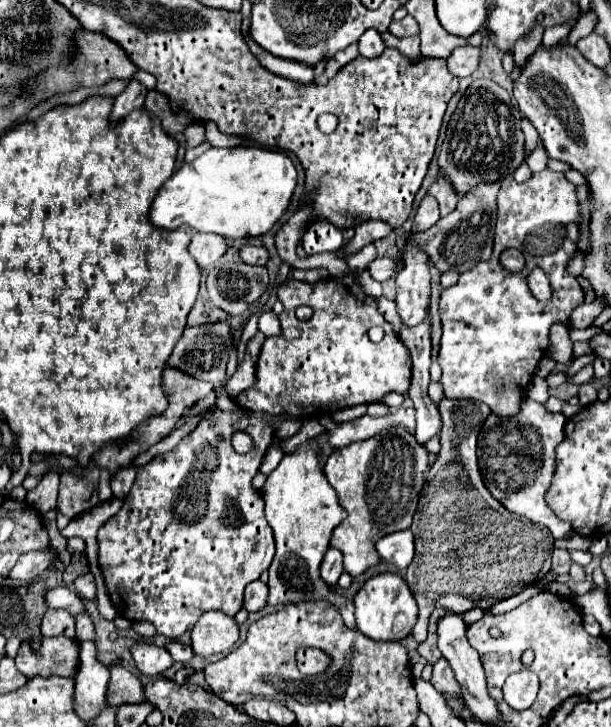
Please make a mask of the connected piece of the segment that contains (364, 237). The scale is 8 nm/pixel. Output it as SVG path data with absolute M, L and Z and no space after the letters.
M368 220L366 224L358 224L356 226L356 236L350 240L346 252L348 254L356 252L356 250L364 248L366 244L372 244L372 242L376 242L380 238L386 238L390 232L392 232L390 224L386 224L382 220Z

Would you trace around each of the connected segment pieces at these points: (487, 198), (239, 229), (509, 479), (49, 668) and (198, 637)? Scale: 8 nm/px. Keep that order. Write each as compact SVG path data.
M500 182L478 184L466 196L460 198L454 212L450 212L446 218L440 218L438 224L434 224L430 230L416 232L410 240L414 240L414 244L420 244L428 252L430 262L440 272L448 272L448 270L466 272L474 264L488 260L492 256L492 246L494 246L496 194L498 194L498 190L500 190Z
M256 146L212 148L166 180L152 204L150 220L164 230L188 224L198 232L214 232L226 240L262 236L286 214L296 184L298 172L282 150Z
M522 396L522 410L516 416L504 418L490 414L478 434L478 466L490 494L510 512L546 526L554 538L564 538L572 530L570 524L558 520L544 502L556 466L554 448L564 440L564 424L564 414L548 412L542 404Z
M64 636L44 638L38 652L34 652L28 642L22 642L16 656L16 666L28 678L48 676L48 674L72 678L74 668L78 664L76 656L78 656L76 640L70 640Z
M206 612L194 624L190 646L196 656L208 658L212 654L230 652L238 640L238 624L224 612Z

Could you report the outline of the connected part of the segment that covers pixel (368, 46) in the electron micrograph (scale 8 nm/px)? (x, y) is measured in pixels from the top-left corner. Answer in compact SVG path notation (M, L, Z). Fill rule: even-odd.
M366 30L360 40L358 40L358 46L360 46L360 54L366 56L366 58L376 58L384 52L384 42L380 38L380 34L376 30Z

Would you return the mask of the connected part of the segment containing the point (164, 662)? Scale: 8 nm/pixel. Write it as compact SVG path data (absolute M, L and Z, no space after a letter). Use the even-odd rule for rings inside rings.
M150 642L134 644L134 660L136 660L136 666L144 674L150 674L150 676L164 674L174 664L174 660L166 648L160 648Z

